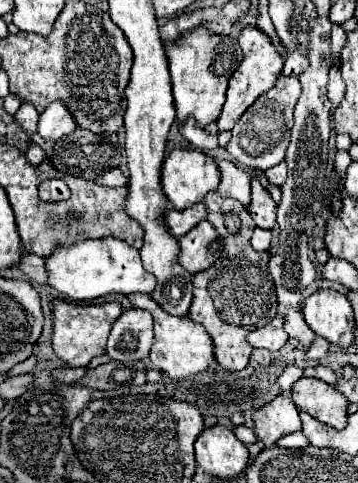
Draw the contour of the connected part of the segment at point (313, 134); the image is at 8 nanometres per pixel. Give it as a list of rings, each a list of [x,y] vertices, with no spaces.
[[[318,17],[318,23],[310,31],[310,47],[308,47],[308,59],[310,67],[298,77],[302,85],[302,95],[298,99],[298,105],[294,109],[294,127],[292,127],[292,141],[286,151],[286,163],[288,163],[288,179],[280,187],[282,199],[278,205],[278,225],[280,225],[280,237],[276,247],[270,253],[268,271],[276,283],[276,295],[278,295],[278,315],[286,317],[286,333],[288,337],[298,339],[304,347],[310,347],[314,339],[314,331],[306,325],[302,317],[302,291],[316,279],[316,269],[310,259],[310,243],[314,239],[314,217],[320,213],[320,209],[326,205],[324,195],[326,191],[322,187],[328,185],[328,139],[332,131],[330,123],[330,109],[332,103],[326,95],[328,85],[328,65],[322,63],[322,55],[330,53],[330,19]]]

